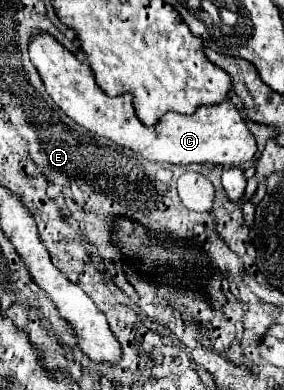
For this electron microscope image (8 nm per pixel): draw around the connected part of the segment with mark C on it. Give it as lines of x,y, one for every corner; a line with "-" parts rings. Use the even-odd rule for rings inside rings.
37,32
29,40
29,56
33,66
37,68
49,96
53,102
79,126
105,136
119,146
127,146
133,152
139,152
147,160
153,162
169,162
169,164
227,164
241,166
251,162
257,146
255,138
249,132
241,112
229,100
215,106
201,106
195,114
183,116
175,112
167,112
157,126
147,128
137,118
132,96
107,96
99,84
95,82
93,70
89,64
77,60
73,52
69,52
63,44
59,44
51,34

